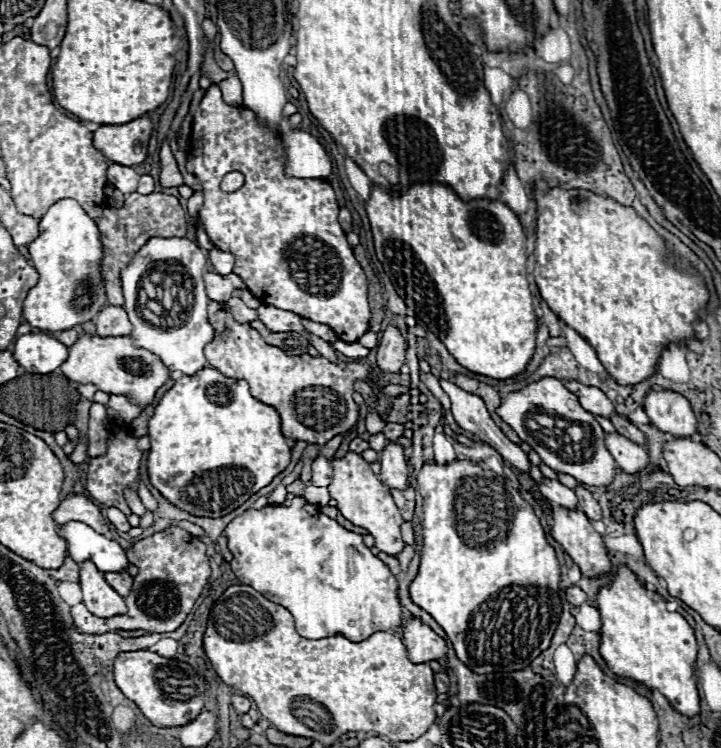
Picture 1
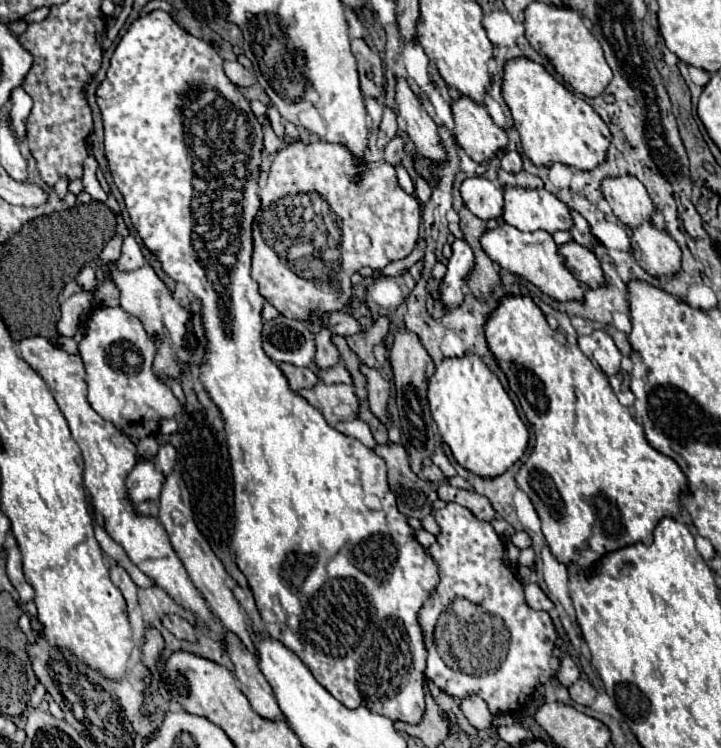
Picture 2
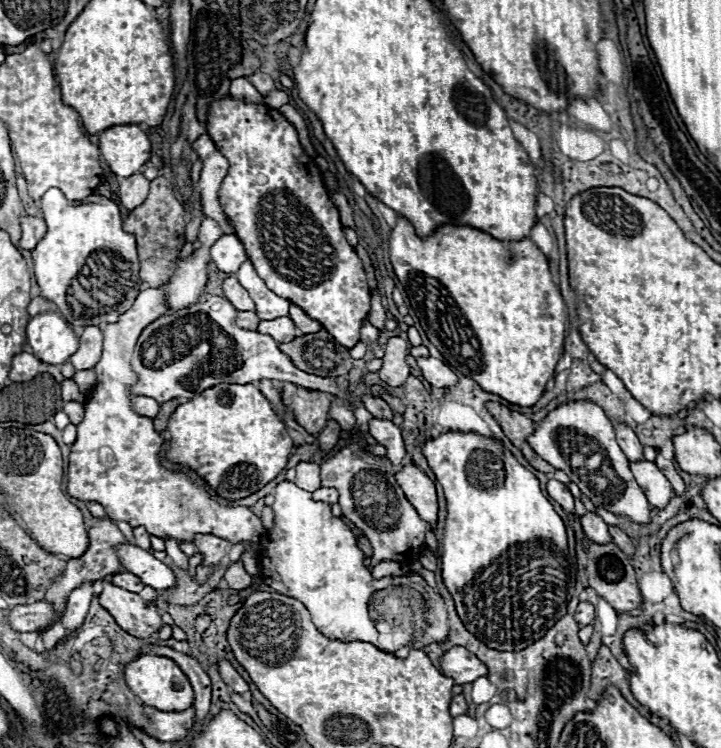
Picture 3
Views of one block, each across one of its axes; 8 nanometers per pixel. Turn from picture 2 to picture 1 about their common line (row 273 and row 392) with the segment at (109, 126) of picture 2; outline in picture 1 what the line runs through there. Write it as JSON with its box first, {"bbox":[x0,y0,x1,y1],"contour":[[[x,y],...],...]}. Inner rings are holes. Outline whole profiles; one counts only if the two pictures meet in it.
{"bbox":[148,368,290,518],"contour":[[[202,368],[200,372],[192,374],[192,376],[184,376],[180,380],[174,382],[174,386],[160,398],[160,402],[154,408],[154,414],[148,422],[148,436],[150,436],[150,452],[148,452],[148,476],[150,476],[150,484],[176,508],[190,512],[192,516],[200,516],[200,518],[220,518],[230,514],[232,510],[236,510],[238,506],[242,506],[252,494],[256,494],[260,488],[268,486],[272,482],[274,476],[278,476],[288,464],[290,464],[290,448],[286,446],[286,438],[280,432],[280,416],[274,408],[258,402],[252,394],[250,388],[244,380],[236,380],[236,378],[226,378],[222,376],[218,370],[214,368]]]}

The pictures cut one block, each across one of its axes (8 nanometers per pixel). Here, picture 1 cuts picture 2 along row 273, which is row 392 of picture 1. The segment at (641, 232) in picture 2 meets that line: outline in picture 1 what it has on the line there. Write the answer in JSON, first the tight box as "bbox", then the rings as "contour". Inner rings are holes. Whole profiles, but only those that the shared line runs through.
{"bbox":[644,390,696,438],"contour":[[[650,390],[644,398],[644,410],[650,422],[672,436],[690,438],[696,434],[696,418],[690,402],[672,390]]]}

